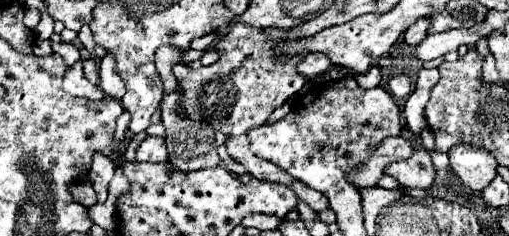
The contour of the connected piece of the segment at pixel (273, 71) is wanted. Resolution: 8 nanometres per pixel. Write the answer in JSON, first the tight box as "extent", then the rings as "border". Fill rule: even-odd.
{"extent":[172,23,330,213],"border":[[[242,23],[232,25],[216,47],[220,51],[220,59],[210,67],[204,65],[190,67],[184,63],[172,67],[172,73],[180,87],[180,99],[178,99],[180,113],[194,121],[206,121],[212,127],[220,129],[226,135],[228,155],[238,163],[242,163],[252,177],[288,185],[302,203],[314,209],[314,213],[330,209],[322,193],[310,189],[308,185],[290,177],[288,173],[282,173],[276,165],[270,165],[260,157],[254,157],[248,145],[248,131],[264,125],[274,109],[284,105],[292,95],[296,95],[304,87],[306,77],[296,73],[296,65],[308,53],[302,53],[302,57],[294,57],[294,61],[286,61],[286,65],[270,65],[270,53],[274,53],[274,49],[266,45],[264,31]]]}

